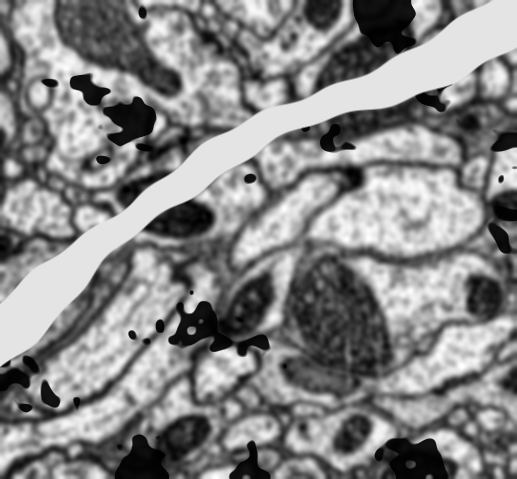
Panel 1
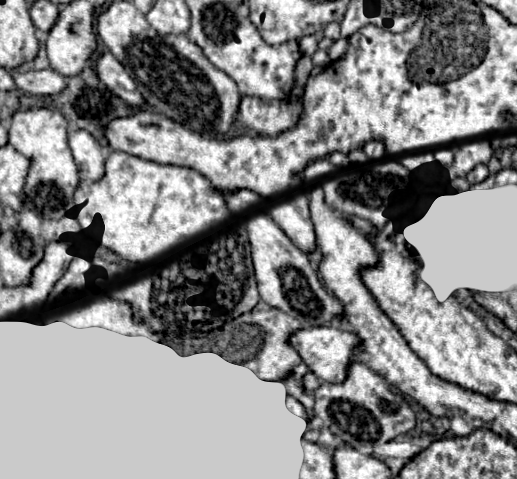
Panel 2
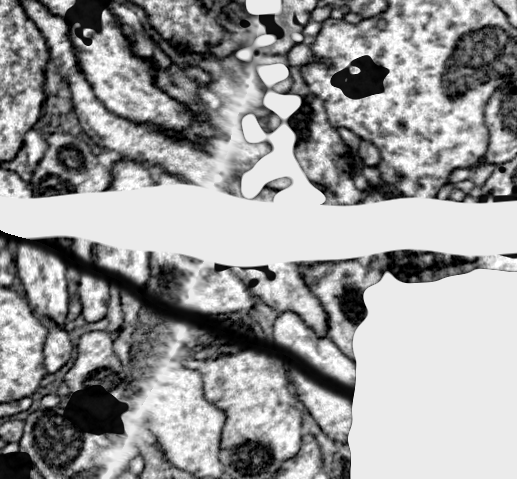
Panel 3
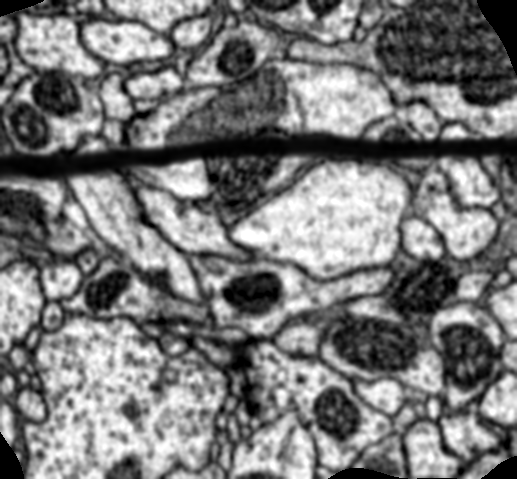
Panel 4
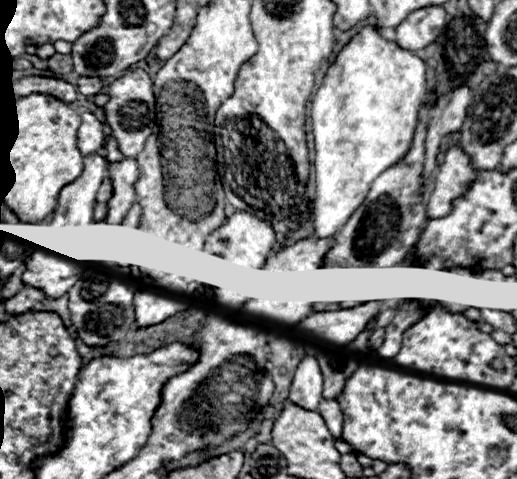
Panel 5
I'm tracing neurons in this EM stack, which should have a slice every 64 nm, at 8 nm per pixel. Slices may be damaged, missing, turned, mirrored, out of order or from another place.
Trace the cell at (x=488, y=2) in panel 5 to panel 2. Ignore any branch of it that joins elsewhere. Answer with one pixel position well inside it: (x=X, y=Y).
(x=46, y=83)

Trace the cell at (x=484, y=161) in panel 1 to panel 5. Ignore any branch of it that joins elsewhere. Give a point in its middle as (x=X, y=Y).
(x=419, y=28)

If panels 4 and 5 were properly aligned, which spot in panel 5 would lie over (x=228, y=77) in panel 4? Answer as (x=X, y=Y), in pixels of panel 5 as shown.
(x=145, y=122)

